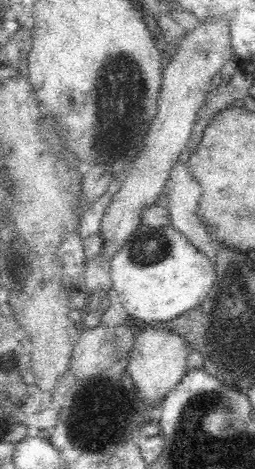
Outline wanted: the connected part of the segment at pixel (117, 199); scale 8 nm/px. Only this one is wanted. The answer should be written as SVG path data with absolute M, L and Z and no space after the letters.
M225 16L206 18L185 33L172 53L166 69L163 70L157 114L144 138L144 146L121 182L121 187L112 196L101 219L98 232L103 238L103 248L100 255L106 261L111 260L140 226L142 211L159 203L158 196L165 190L172 167L178 162L178 156L188 147L188 138L196 121L198 108L202 106L212 87L210 80L231 57L233 49L230 29Z

